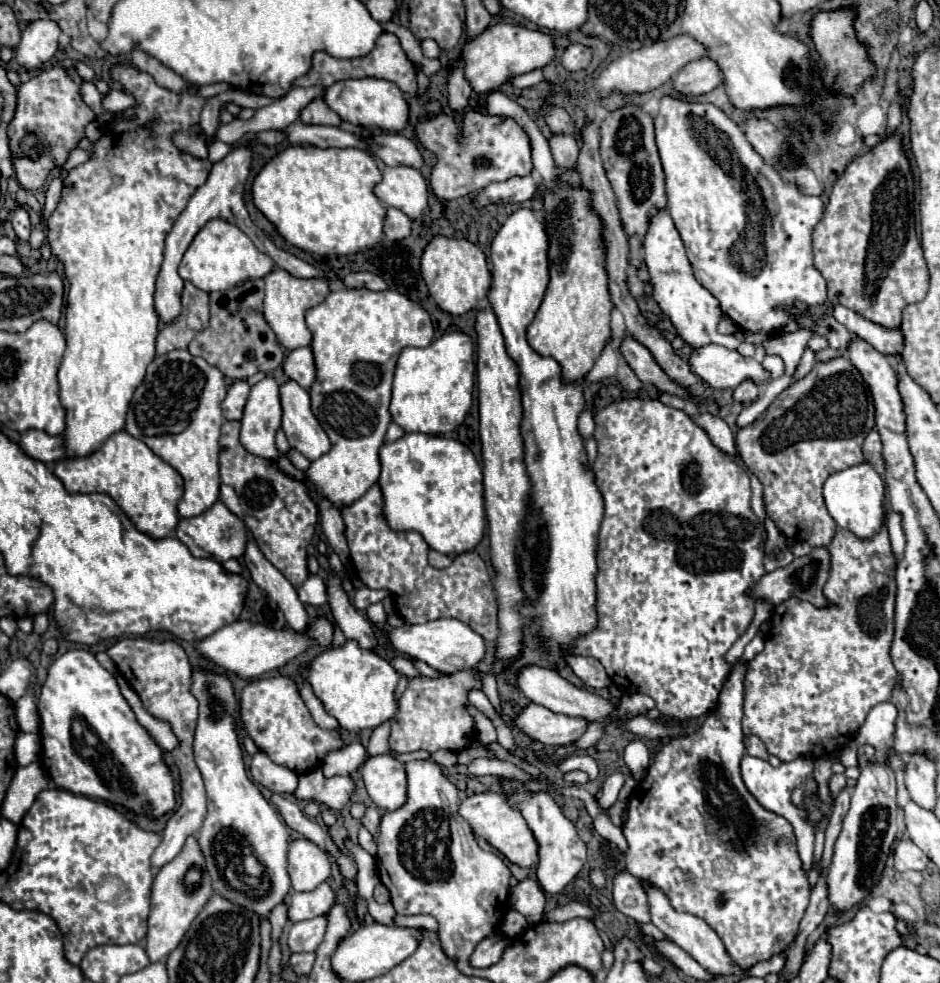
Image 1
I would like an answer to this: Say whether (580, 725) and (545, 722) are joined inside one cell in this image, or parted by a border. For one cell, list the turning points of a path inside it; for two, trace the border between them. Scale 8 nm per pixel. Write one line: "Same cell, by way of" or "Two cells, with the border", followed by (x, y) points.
Same cell, by way of (562, 727)

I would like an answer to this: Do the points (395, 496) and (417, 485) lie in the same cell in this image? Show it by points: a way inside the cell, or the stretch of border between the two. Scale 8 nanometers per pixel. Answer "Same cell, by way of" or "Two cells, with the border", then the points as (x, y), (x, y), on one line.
Same cell, by way of (406, 490)

